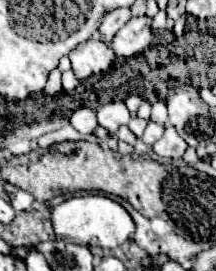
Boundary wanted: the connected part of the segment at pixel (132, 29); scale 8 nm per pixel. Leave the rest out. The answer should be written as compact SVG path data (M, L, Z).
M133 18L129 20L111 40L111 50L115 52L117 58L131 58L141 54L143 50L149 48L153 40L151 34L151 20L149 18Z

